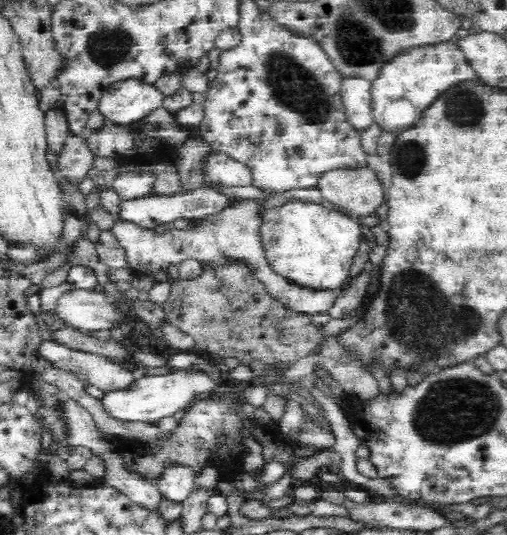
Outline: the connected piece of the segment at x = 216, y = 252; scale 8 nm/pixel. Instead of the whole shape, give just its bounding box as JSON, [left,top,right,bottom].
[111,197,341,316]

